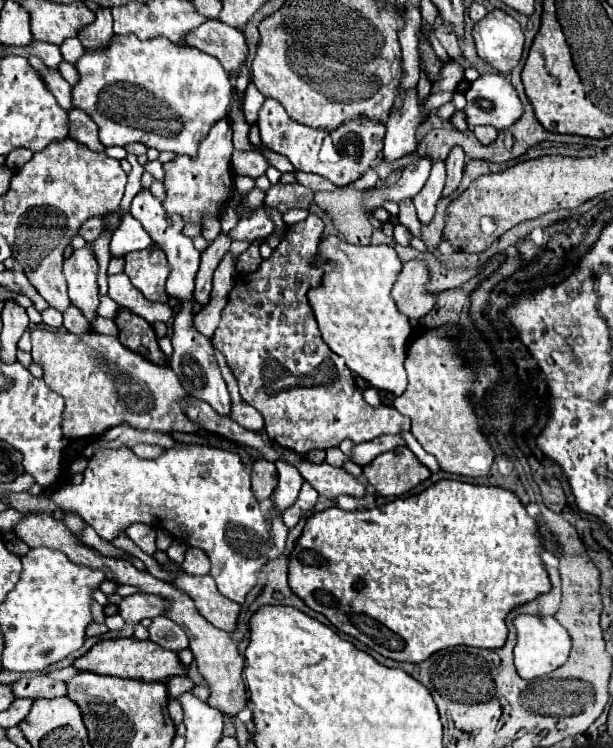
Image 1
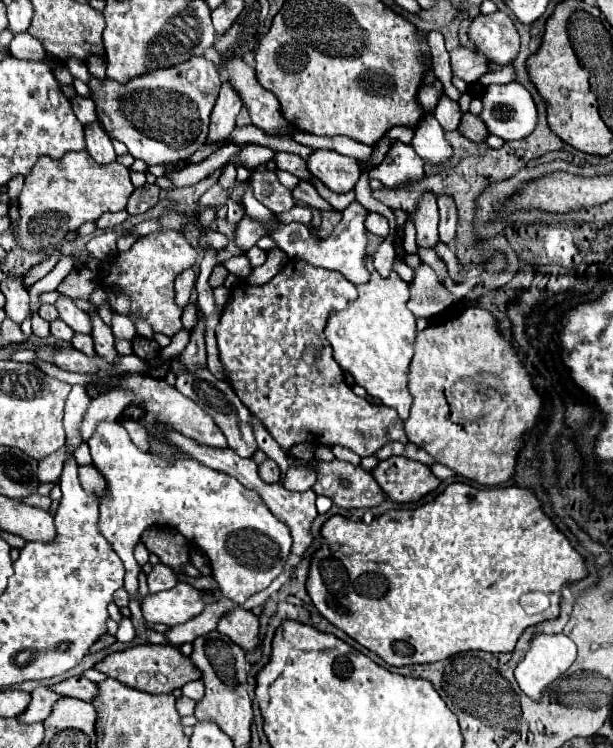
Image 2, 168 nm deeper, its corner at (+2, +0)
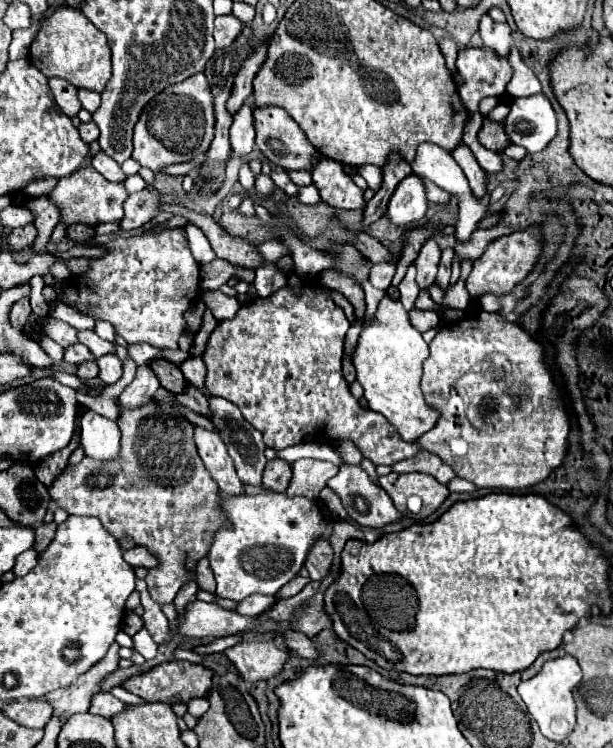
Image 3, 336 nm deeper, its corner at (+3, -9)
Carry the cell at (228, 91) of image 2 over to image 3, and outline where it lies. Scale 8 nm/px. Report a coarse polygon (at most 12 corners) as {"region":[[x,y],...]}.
{"region":[[260,45],[240,67],[226,107],[230,113],[250,101],[252,79],[266,59]]}

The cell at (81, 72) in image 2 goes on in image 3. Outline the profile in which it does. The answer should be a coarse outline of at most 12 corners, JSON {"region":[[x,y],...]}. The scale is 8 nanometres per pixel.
{"region":[[78,91],[82,107],[94,113],[100,107],[100,93]]}

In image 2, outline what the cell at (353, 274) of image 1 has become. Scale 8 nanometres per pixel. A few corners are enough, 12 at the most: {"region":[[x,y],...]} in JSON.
{"region":[[393,272],[329,318],[337,364],[407,420],[417,336]]}

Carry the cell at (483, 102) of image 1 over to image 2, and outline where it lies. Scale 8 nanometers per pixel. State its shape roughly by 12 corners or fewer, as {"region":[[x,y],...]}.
{"region":[[519,82],[489,86],[481,118],[507,142],[539,122],[531,92]]}

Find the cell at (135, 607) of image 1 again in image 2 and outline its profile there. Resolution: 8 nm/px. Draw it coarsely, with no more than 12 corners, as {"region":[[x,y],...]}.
{"region":[[185,582],[143,600],[147,624],[177,626],[201,614],[203,594]]}

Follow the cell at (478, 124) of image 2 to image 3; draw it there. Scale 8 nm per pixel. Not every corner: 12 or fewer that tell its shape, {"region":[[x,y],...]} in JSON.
{"region":[[484,117],[478,141],[490,151],[510,145],[502,123]]}

